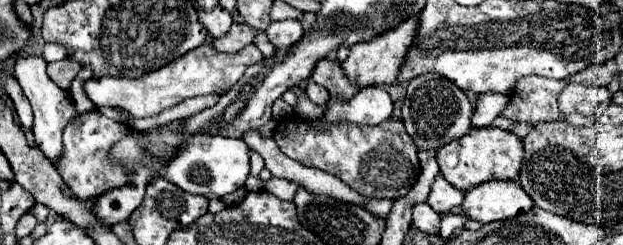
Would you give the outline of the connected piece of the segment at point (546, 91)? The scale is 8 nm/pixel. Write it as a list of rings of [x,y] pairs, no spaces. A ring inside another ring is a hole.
[[[524,77],[518,81],[514,93],[510,95],[510,103],[504,109],[504,117],[526,121],[526,123],[540,123],[540,121],[560,121],[562,113],[558,111],[558,93],[564,89],[566,81],[554,81],[544,77]]]

